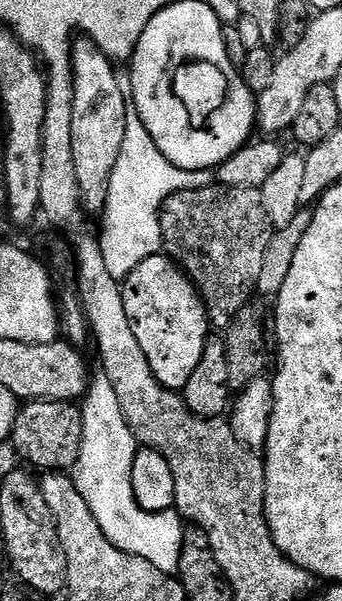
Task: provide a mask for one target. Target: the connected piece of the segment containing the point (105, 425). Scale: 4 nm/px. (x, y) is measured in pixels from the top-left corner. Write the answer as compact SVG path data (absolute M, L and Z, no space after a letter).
M103 376L94 379L93 389L86 393L81 404L81 411L83 436L80 440L80 457L71 468L74 493L81 495L85 500L88 510L113 546L129 555L147 560L149 564L153 564L164 574L176 575L179 556L182 552L182 540L185 538L184 521L174 509L153 513L139 508L134 498L134 490L131 488L131 465L134 464L134 456L139 447L137 441L134 440L134 434L122 418L118 396L115 395L115 390L111 387L109 380Z

